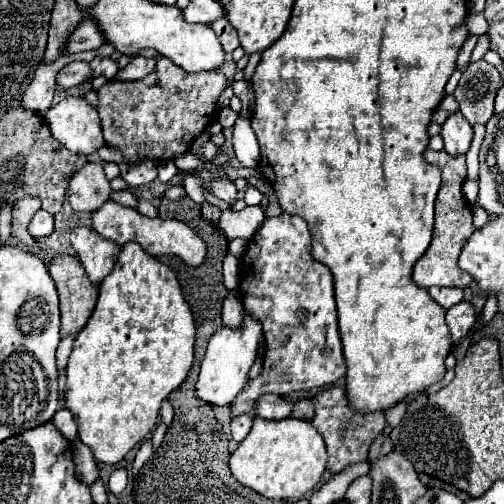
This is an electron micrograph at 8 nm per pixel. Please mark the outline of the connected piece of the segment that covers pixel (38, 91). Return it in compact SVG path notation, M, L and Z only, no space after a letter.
M101 45L99 49L92 51L83 51L83 53L69 53L61 55L59 59L53 62L53 65L41 65L31 81L31 85L27 87L27 91L23 93L23 101L21 105L25 109L31 109L35 113L45 113L51 107L54 92L56 89L56 76L58 72L68 63L72 61L91 61L96 56L107 56L115 53L115 47L111 45Z

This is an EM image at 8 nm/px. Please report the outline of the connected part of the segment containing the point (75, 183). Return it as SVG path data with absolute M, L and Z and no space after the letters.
M87 163L71 177L67 199L75 211L97 211L111 197L111 183L97 163Z

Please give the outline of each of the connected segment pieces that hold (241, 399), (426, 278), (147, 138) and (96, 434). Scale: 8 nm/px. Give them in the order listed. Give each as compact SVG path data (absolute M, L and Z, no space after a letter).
M279 215L267 217L259 231L251 237L245 257L241 261L241 293L243 305L251 315L263 321L265 333L265 359L263 369L257 379L247 383L247 389L235 397L231 403L231 417L245 413L251 409L251 401L259 393L293 393L293 391L307 391L317 387L327 387L337 383L345 375L345 361L341 353L341 341L337 331L337 309L335 309L335 283L333 273L311 255L311 233L305 219L297 215Z
M427 149L423 153L425 161L439 167L443 173L441 179L441 189L437 193L437 201L435 201L435 229L433 229L433 239L429 249L425 251L425 255L415 263L413 267L413 281L419 287L467 287L471 283L471 275L463 273L457 265L457 257L459 251L463 247L463 243L475 233L475 225L471 221L471 205L467 203L461 187L465 181L465 155L449 155L447 151L431 151Z
M161 57L151 75L141 81L107 81L99 91L99 117L105 143L117 149L127 165L141 161L167 161L191 149L191 143L217 117L217 103L227 77L215 73L183 73L171 59Z
M125 243L111 275L105 277L99 287L99 301L89 325L85 325L85 329L75 337L67 365L67 409L79 417L79 437L93 451L97 461L109 465L119 463L153 431L161 403L181 385L191 369L193 349L195 321L175 273L139 247L139 243Z

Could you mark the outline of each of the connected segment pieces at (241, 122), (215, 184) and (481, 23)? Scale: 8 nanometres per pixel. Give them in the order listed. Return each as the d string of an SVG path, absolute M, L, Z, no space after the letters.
M237 119L235 121L235 133L233 133L233 151L235 157L245 167L257 167L259 163L259 143L257 137L249 125L249 119Z
M213 179L211 185L209 185L209 189L211 189L221 201L225 201L229 207L237 201L237 189L235 189L235 185L233 185L231 179Z
M483 13L479 15L467 15L467 29L475 35L483 35L487 33L487 21L483 17Z

